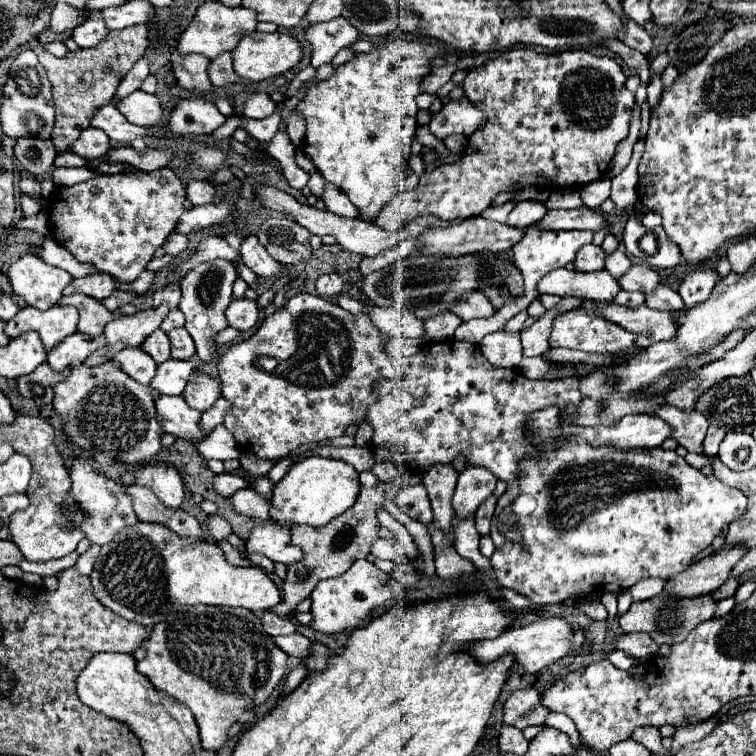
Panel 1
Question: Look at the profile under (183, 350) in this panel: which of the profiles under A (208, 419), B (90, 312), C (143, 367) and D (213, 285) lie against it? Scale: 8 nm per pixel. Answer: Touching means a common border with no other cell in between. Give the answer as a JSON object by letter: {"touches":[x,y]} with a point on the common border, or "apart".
{"A":"apart","B":"apart","C":"apart","D":{"touches":[191,338]}}

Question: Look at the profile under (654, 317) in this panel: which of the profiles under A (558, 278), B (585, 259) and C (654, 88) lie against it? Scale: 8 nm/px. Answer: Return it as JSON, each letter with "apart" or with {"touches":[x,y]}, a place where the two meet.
{"A":{"touches":[597,300]},"B":"apart","C":"apart"}

